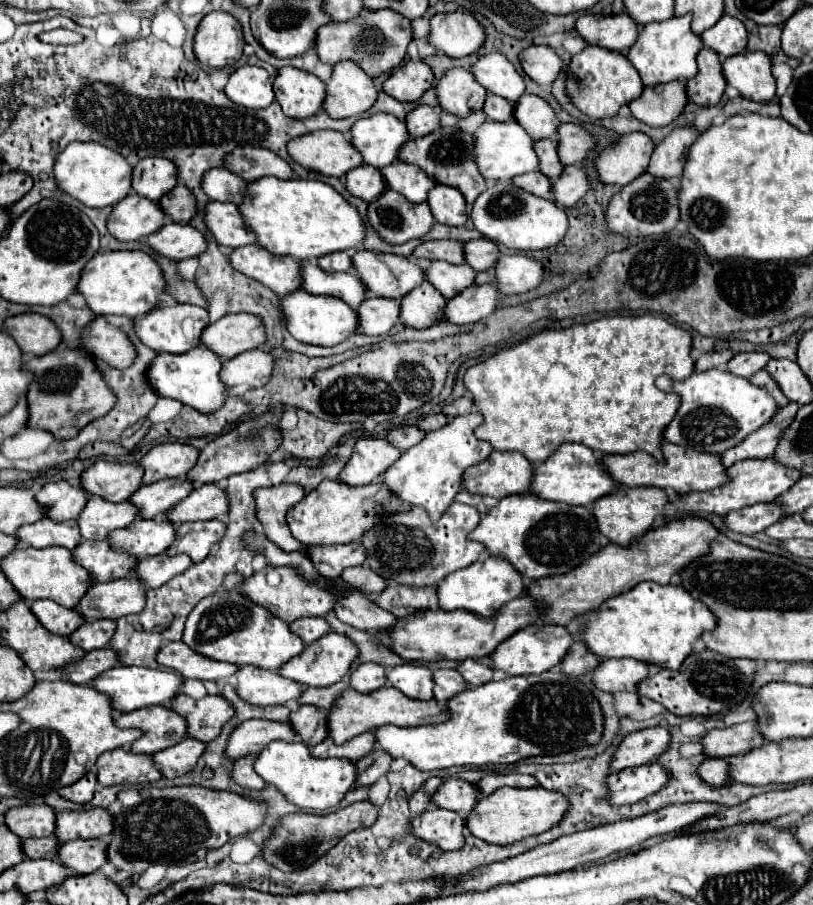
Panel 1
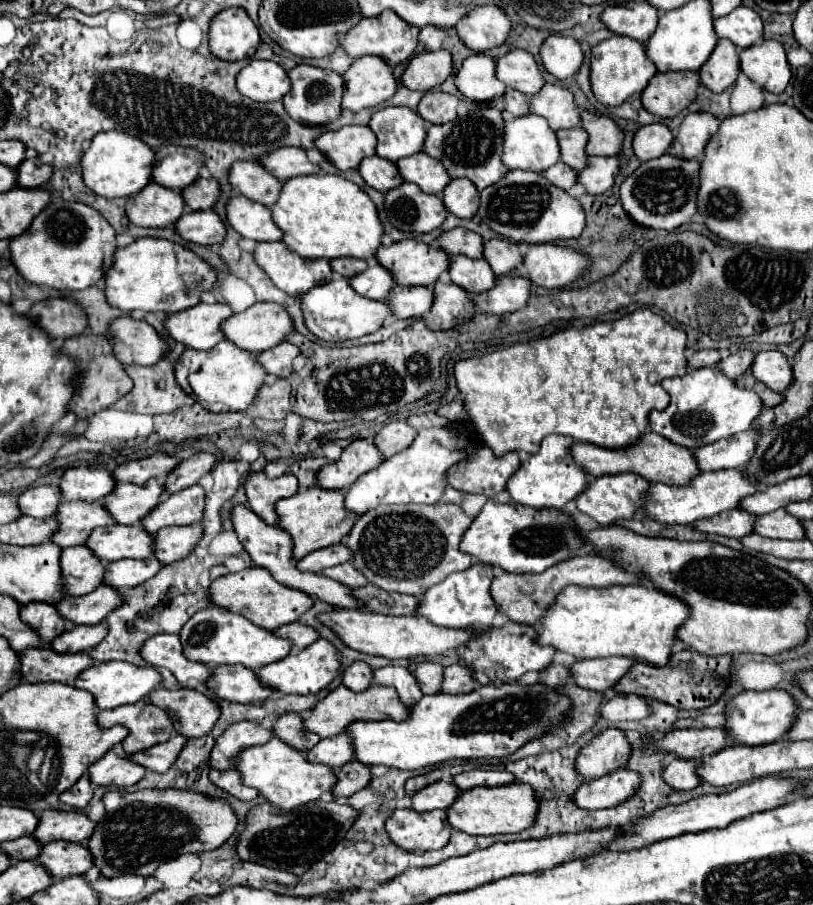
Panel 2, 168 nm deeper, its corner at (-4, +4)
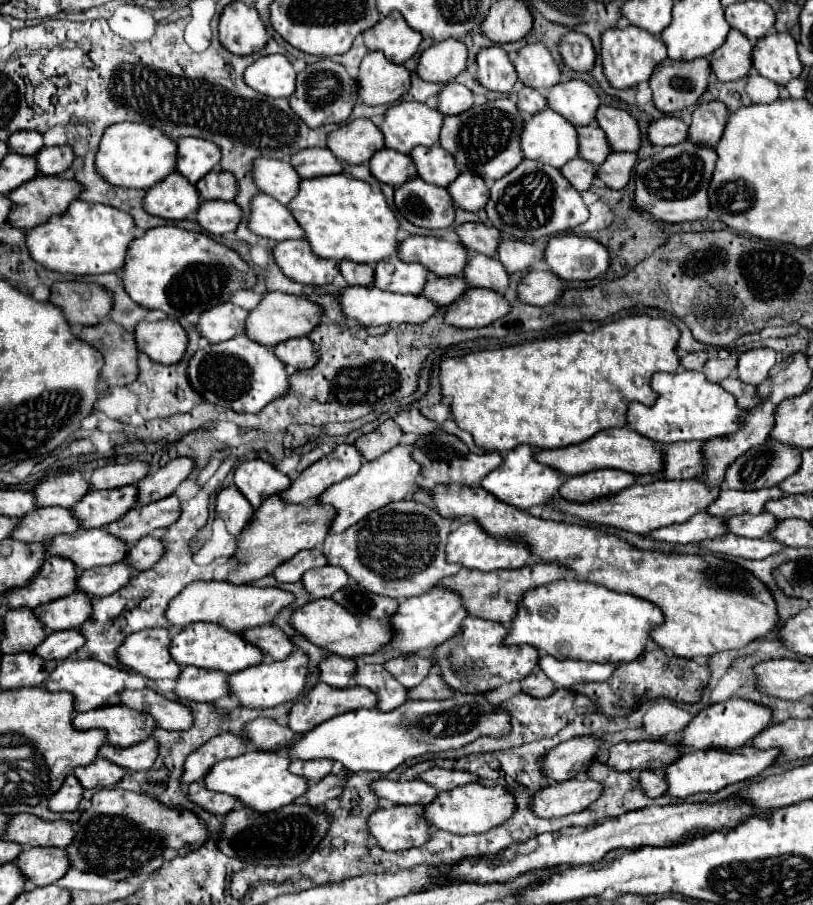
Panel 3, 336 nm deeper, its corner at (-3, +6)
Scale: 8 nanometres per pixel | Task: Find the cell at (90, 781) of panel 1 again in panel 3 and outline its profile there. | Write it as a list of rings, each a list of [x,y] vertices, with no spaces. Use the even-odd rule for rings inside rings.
[[[68,775],[64,779],[64,785],[48,799],[48,809],[56,811],[56,813],[76,811],[80,799],[82,799],[82,793],[84,793],[84,789],[78,785],[78,779],[74,775]]]

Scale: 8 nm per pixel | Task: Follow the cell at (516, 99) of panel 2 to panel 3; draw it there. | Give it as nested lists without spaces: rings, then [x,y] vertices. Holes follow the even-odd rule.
[[[526,85],[518,89],[516,101],[518,101],[518,109],[520,111],[526,111],[526,113],[532,113],[532,115],[534,113],[540,113],[542,109],[548,107],[546,97],[540,91],[536,91],[532,87],[526,87]]]

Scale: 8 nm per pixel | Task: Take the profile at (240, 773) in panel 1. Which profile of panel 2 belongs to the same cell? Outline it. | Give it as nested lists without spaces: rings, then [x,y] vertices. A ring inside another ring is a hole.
[[[211,769],[209,773],[209,779],[225,789],[227,793],[235,795],[237,799],[243,799],[243,801],[249,801],[249,799],[255,799],[257,797],[257,791],[253,791],[253,787],[245,787],[245,783],[241,783],[241,775],[237,775],[237,771],[229,769],[229,771],[217,771],[217,769]]]

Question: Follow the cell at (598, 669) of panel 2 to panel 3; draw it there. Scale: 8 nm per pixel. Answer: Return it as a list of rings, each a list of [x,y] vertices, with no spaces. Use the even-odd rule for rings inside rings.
[[[542,655],[538,667],[546,673],[546,677],[556,687],[570,687],[574,683],[586,681],[606,681],[612,671],[616,669],[614,663],[588,663],[588,661],[574,661],[574,659],[554,659],[552,655]]]

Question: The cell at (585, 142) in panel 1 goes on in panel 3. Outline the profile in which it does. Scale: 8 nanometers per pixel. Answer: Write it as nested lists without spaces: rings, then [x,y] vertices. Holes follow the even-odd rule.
[[[600,107],[596,115],[598,125],[608,135],[608,143],[614,151],[638,151],[642,133],[638,121],[624,109]]]

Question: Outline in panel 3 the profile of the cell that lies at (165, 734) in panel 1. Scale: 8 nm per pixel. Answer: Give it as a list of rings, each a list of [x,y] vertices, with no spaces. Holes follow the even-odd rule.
[[[108,705],[86,713],[76,713],[72,727],[78,731],[104,729],[110,745],[130,747],[148,739],[156,729],[156,721],[148,713],[138,713],[126,705]]]

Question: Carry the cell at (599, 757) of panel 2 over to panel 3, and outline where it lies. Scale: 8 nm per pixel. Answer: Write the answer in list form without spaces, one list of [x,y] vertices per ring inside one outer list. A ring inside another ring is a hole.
[[[582,737],[556,745],[544,755],[542,773],[552,781],[586,777],[586,769],[594,759],[600,743],[602,741],[598,737]]]

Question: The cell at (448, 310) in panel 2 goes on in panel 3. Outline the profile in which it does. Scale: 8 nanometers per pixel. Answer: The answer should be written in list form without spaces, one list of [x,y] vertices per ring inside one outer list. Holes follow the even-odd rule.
[[[472,287],[446,309],[446,323],[460,329],[486,327],[506,317],[510,309],[510,303],[500,293],[492,289]]]

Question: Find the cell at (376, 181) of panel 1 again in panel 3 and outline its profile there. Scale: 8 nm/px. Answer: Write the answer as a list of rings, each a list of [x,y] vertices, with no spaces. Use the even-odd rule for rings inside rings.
[[[392,149],[378,151],[370,159],[370,171],[378,181],[388,183],[392,187],[400,187],[402,183],[406,183],[418,175],[412,157],[404,155],[404,153],[396,153]]]

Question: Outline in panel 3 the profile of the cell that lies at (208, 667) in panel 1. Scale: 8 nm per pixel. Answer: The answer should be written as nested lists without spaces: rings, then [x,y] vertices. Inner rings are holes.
[[[144,629],[126,637],[116,657],[128,671],[136,671],[152,681],[176,679],[180,667],[172,661],[168,645],[168,629]]]

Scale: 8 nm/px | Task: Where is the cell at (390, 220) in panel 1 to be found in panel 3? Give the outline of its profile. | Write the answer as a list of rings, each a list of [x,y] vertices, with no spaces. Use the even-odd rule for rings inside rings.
[[[416,177],[400,185],[394,193],[396,209],[414,225],[444,229],[454,223],[454,201],[446,187],[436,187]]]

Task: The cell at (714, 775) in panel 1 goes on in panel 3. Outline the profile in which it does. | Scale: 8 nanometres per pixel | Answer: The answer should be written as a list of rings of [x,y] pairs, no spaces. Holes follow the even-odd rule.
[[[640,771],[638,781],[640,781],[640,787],[644,789],[644,793],[652,799],[664,795],[664,791],[666,791],[664,775],[658,773],[658,771]]]

